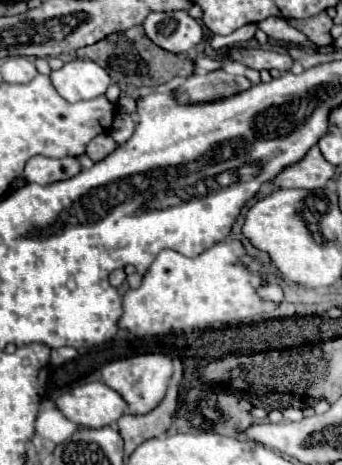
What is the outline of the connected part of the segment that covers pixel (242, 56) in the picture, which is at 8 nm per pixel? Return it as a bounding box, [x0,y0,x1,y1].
[228,48,294,70]

